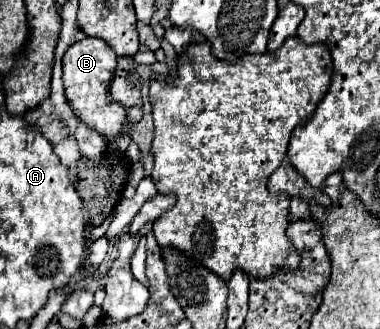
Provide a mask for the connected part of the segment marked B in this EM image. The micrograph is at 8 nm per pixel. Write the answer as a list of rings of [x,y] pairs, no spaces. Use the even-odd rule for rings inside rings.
[[[84,38],[80,42],[74,42],[64,56],[64,88],[66,96],[70,100],[70,106],[76,110],[82,122],[86,122],[90,128],[98,130],[108,140],[116,138],[124,130],[126,122],[126,108],[112,100],[110,96],[110,82],[116,68],[116,54],[112,48],[108,48],[106,42],[98,38]]]

